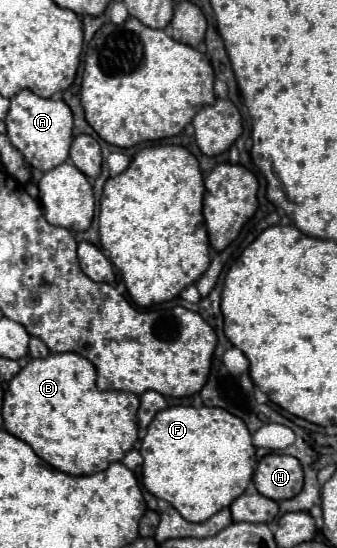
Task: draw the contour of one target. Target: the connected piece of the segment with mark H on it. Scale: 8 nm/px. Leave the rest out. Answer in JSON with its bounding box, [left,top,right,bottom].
[253,453,303,499]

